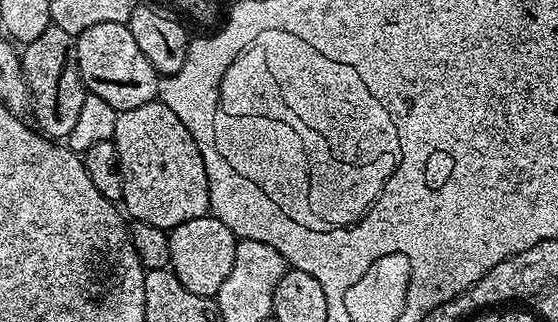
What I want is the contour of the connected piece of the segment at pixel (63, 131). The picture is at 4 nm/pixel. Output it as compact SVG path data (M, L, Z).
M52 25L45 29L45 33L41 33L41 37L37 37L37 41L28 43L22 48L23 55L21 51L23 76L31 91L31 107L33 112L35 111L36 120L34 119L34 122L42 134L46 135L48 139L56 141L66 140L67 135L73 133L73 125L77 121L81 105L88 94L83 86L83 74L79 72L77 65L75 41L76 36L65 33L65 29Z

